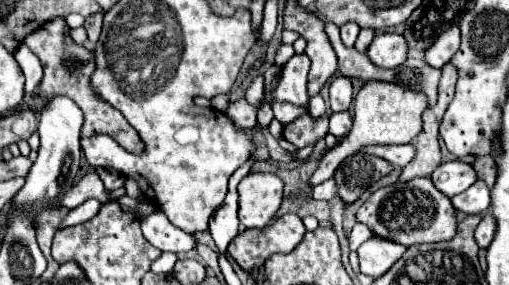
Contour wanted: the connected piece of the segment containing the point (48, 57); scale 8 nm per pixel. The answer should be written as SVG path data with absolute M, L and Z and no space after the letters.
M54 17L50 21L46 21L44 25L40 25L36 31L32 31L30 35L26 35L26 47L40 59L42 69L44 69L44 77L38 85L38 95L44 103L48 103L48 99L54 99L58 95L70 97L84 113L84 125L82 125L82 137L94 137L94 135L110 135L120 147L124 147L126 151L134 153L134 155L142 155L144 151L144 143L140 139L140 135L134 131L134 127L124 119L124 115L110 107L94 89L92 89L92 73L96 69L94 63L94 51L90 51L84 45L78 45L72 41L70 37L70 27L66 25L64 17Z

